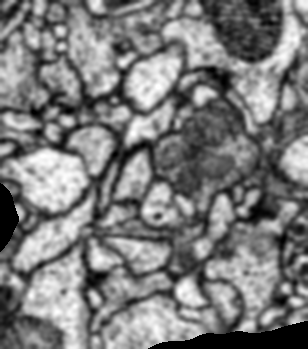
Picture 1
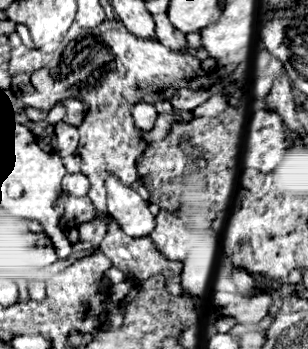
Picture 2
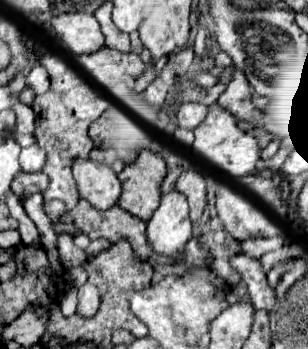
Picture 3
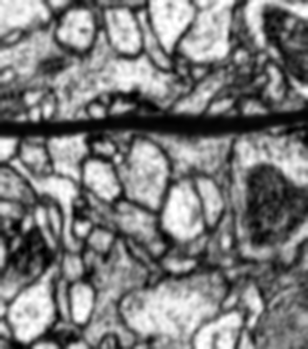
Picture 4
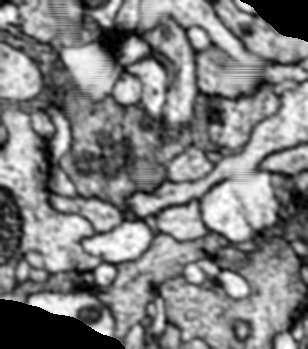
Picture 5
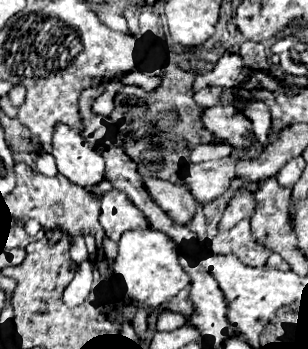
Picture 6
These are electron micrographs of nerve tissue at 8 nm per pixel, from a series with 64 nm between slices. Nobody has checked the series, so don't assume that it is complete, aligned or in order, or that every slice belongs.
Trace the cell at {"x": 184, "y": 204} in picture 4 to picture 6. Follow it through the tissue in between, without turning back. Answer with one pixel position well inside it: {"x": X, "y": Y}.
{"x": 147, "y": 274}

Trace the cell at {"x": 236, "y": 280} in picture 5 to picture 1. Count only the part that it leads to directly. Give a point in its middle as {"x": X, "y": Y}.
{"x": 23, "y": 122}

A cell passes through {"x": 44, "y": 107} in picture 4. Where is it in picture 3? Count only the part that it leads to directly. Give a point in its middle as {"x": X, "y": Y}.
{"x": 41, "y": 81}

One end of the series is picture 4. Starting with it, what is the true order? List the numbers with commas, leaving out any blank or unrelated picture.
4, 3, 2, 5, 6, 1

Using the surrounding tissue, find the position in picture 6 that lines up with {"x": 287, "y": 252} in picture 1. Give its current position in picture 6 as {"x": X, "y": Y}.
{"x": 278, "y": 69}

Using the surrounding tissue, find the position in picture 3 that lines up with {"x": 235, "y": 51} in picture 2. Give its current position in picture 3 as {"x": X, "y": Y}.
{"x": 160, "y": 43}

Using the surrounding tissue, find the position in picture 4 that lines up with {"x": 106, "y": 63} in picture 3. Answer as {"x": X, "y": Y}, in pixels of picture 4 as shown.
{"x": 136, "y": 65}

